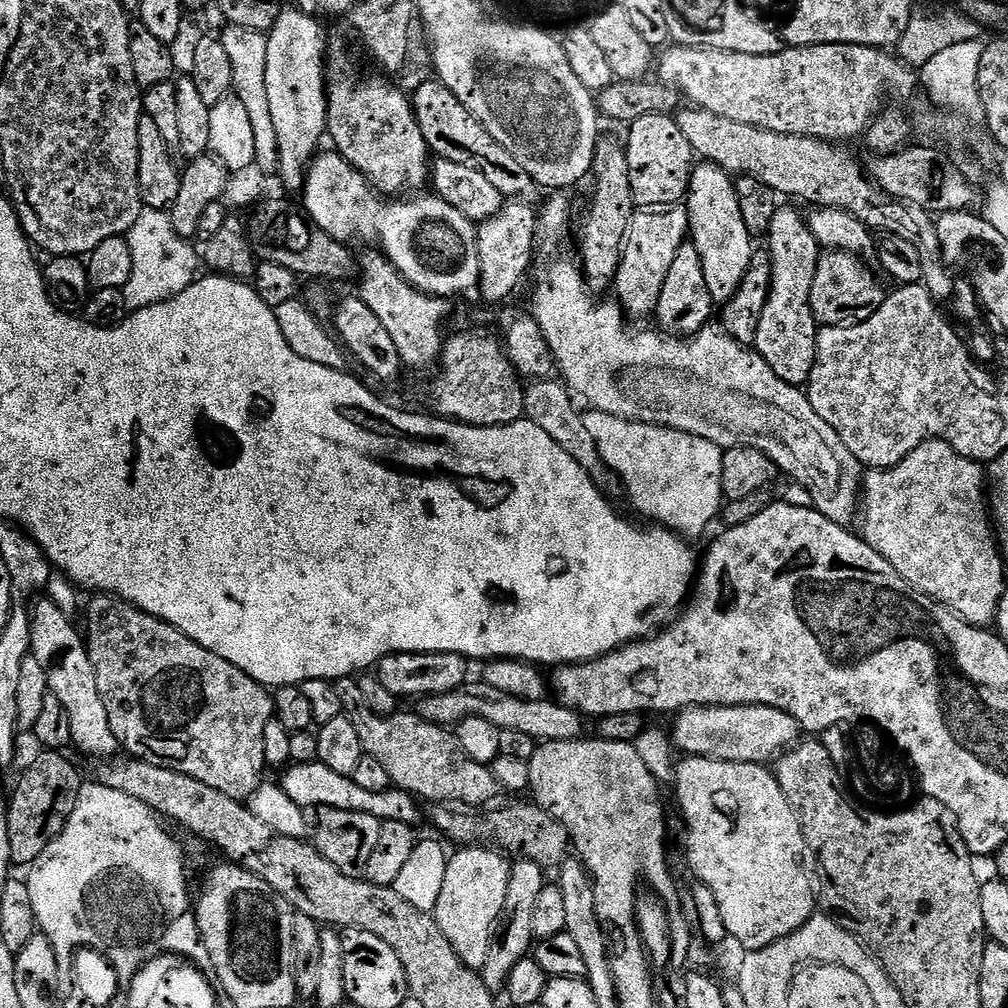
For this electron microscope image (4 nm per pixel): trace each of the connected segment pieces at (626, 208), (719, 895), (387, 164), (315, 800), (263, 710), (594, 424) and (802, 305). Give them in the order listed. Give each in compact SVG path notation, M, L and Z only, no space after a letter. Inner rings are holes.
M608 134L601 135L596 143L596 153L590 173L596 179L596 189L592 192L592 205L588 208L588 217L584 220L584 233L580 236L580 256L587 291L592 294L604 294L613 287L616 271L624 253L624 240L628 236L628 227L636 203L630 190L630 170L626 166L624 144Z
M701 756L681 759L675 765L674 787L684 824L688 827L688 864L695 879L710 886L726 922L729 937L748 952L757 952L802 927L817 911L813 877L804 869L804 835L800 818L790 806L775 775L763 764L722 762Z
M333 47L326 64L328 94L327 139L347 164L365 176L377 193L388 198L412 194L430 180L430 149L416 121L412 101L396 88L391 88L385 77L368 76L360 80L356 64L343 52Z
M322 763L292 764L283 769L282 787L286 794L290 794L291 800L299 808L305 810L319 810L321 808L337 808L338 810L352 810L354 813L371 814L381 820L400 821L406 824L417 825L422 818L421 809L417 808L417 801L407 792L400 791L392 786L382 793L371 793L369 790L355 784L351 776L343 776L330 766ZM312 808L312 809L311 809Z
M96 594L91 599L92 601L88 604L88 632L86 631L88 657L98 678L98 694L102 694L106 714L110 714L110 730L118 738L121 749L129 757L145 760L154 766L178 770L178 774L190 774L190 778L198 778L198 782L206 782L206 786L214 786L214 790L230 798L241 802L251 801L252 795L266 780L264 776L264 772L266 773L264 739L266 738L266 726L274 718L273 693L265 685L259 684L257 680L250 678L242 670L238 670L238 666L226 662L226 658L218 658L218 654L198 646L198 642L194 642L166 621L146 615L141 608L136 608L125 600L119 600L117 596L107 594Z
M587 409L582 414L586 430L598 447L603 462L620 480L625 493L628 492L633 506L642 514L655 520L661 527L666 527L686 538L700 535L721 513L724 499L721 490L722 458L724 450L709 439L686 434L685 431L657 424L638 423L604 411Z
M777 207L766 237L766 250L772 259L772 289L758 322L754 351L782 378L782 382L807 385L814 358L818 325L810 306L810 290L822 255L820 243L808 229L805 213L796 208Z

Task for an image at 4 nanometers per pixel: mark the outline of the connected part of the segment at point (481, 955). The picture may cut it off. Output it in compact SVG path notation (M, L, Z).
M464 846L456 851L448 857L446 878L442 881L442 894L438 894L434 915L454 954L462 958L466 967L479 970L486 962L496 920L502 906L506 906L510 864L499 851L488 846Z

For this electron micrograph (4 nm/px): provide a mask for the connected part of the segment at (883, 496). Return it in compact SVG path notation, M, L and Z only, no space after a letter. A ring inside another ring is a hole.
M925 440L918 446L918 450L911 452L906 459L898 462L893 468L871 469L863 477L862 488L863 540L874 550L878 550L878 554L882 554L882 558L886 558L886 562L890 562L890 566L894 566L894 570L898 570L898 574L902 574L902 578L906 578L906 582L910 582L910 586L914 586L914 590L926 594L931 600L937 600L942 607L949 608L955 616L962 617L967 624L972 624L976 628L988 628L995 621L996 612L1000 609L1000 599L1006 591L1006 584L1004 584L1005 557L998 547L998 540L994 535L994 524L990 519L990 508L986 503L985 469L977 461L958 454L954 450L954 446L950 446L944 440Z

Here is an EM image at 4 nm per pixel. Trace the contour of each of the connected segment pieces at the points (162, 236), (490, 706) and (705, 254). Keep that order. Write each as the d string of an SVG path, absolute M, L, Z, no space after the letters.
M144 208L138 222L134 222L132 229L126 233L126 239L130 246L130 259L134 262L134 270L130 270L130 282L126 282L123 289L129 310L166 302L182 294L182 290L189 288L197 279L196 267L201 267L201 257L197 249L195 252L191 248L193 245L174 230L168 212Z
M469 682L446 694L425 696L419 701L418 715L421 720L451 729L466 718L486 718L486 722L494 722L494 726L506 730L519 730L521 734L530 734L537 742L545 740L578 740L585 735L585 717L579 712L553 702L551 699L519 700L510 694L502 694L494 690L494 686L486 686L482 682Z
M700 162L693 167L692 181L686 197L690 242L702 254L702 270L706 274L706 286L710 290L713 305L722 306L742 286L746 270L750 267L754 251L754 238L742 222L742 210L738 206L738 194L733 177L717 166Z

